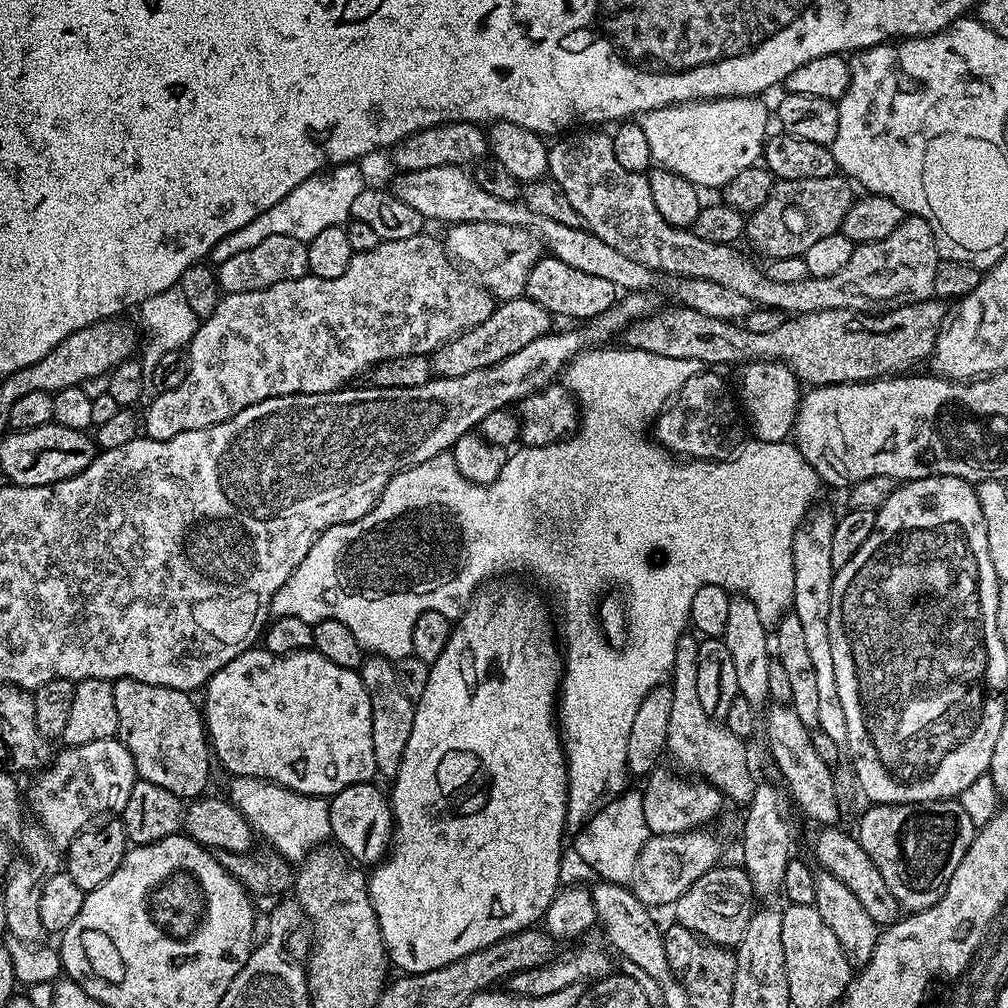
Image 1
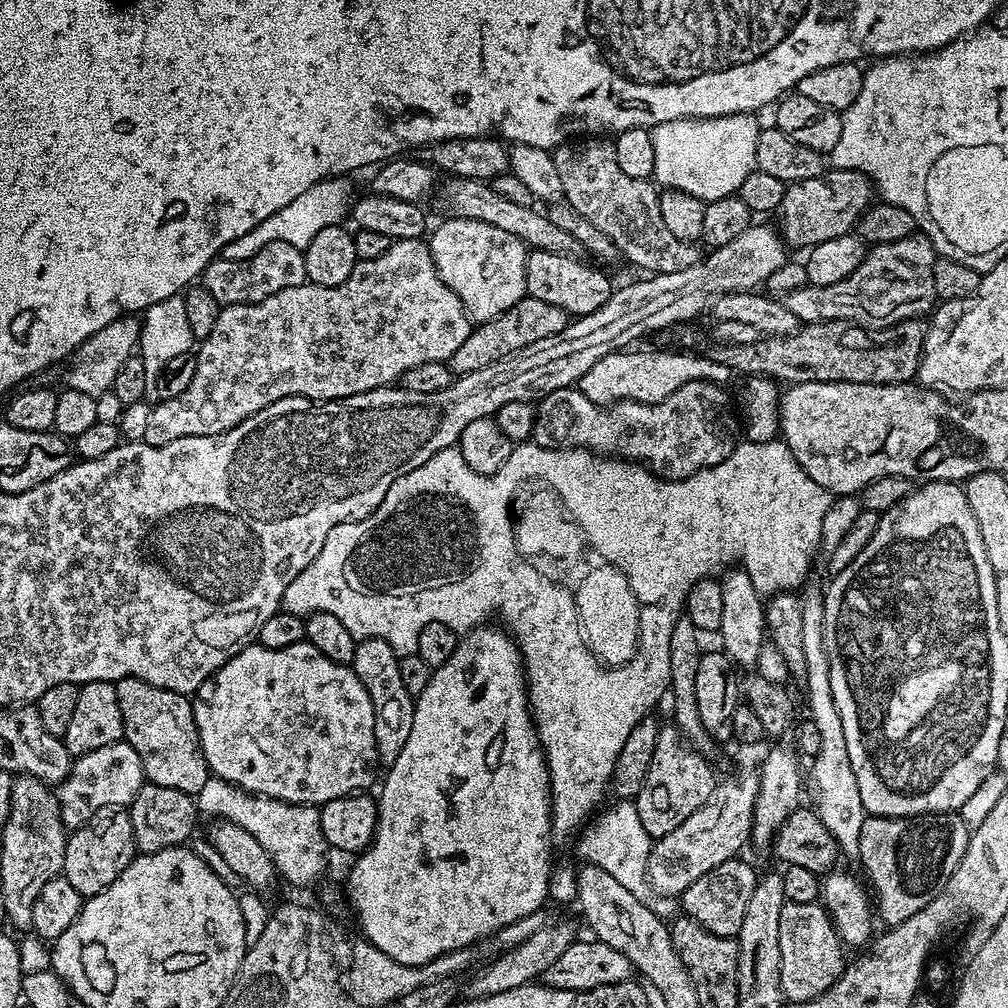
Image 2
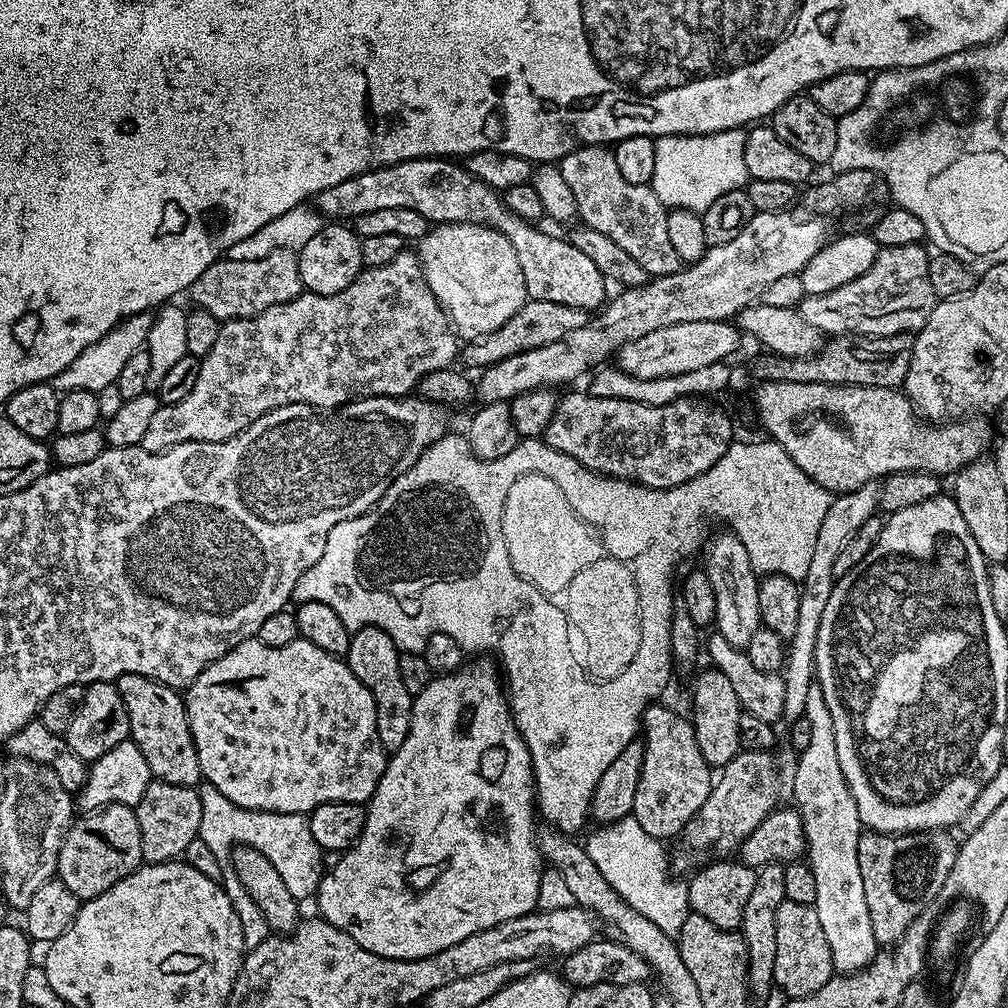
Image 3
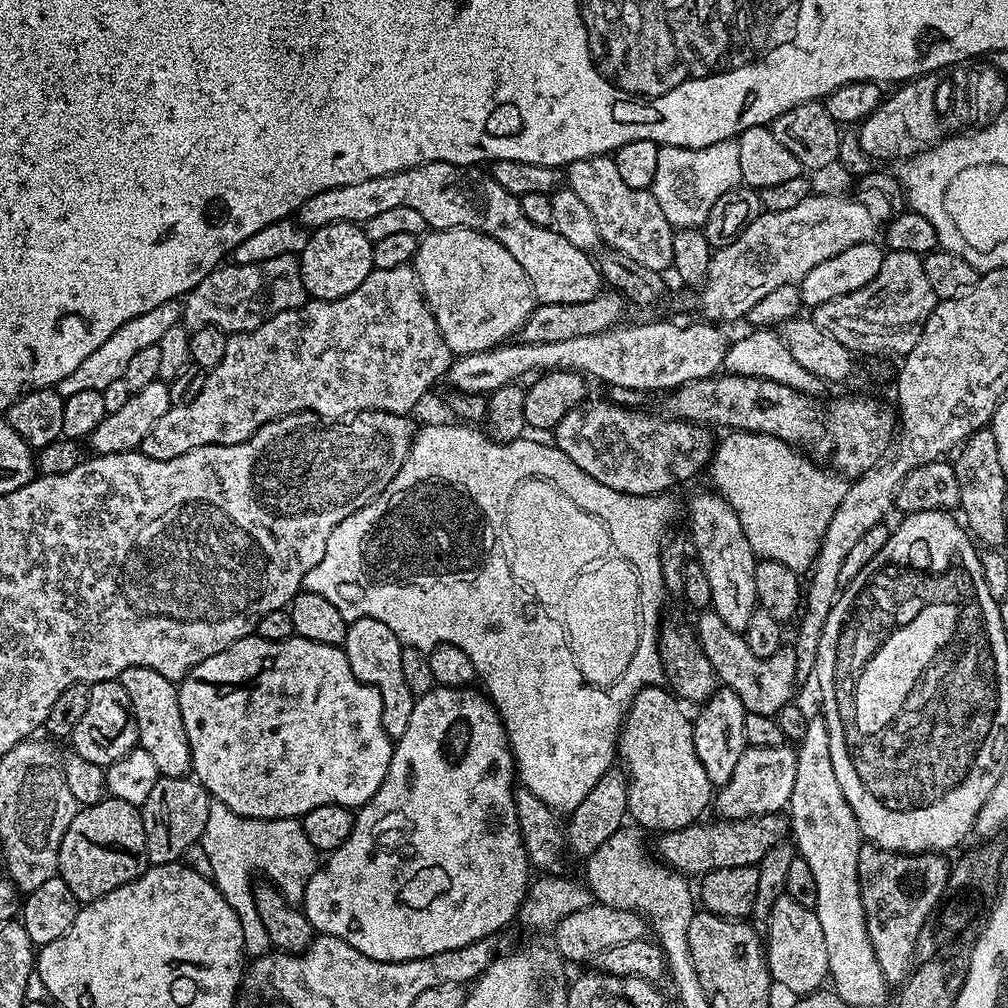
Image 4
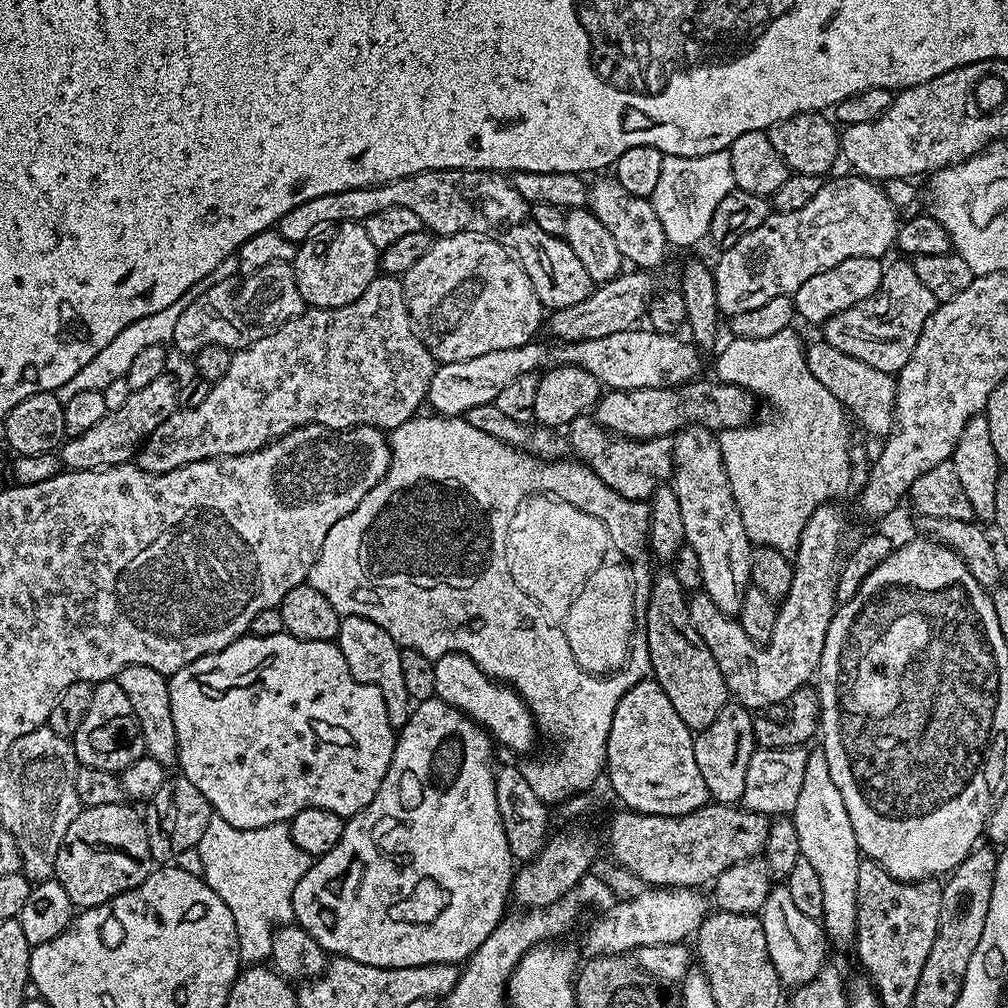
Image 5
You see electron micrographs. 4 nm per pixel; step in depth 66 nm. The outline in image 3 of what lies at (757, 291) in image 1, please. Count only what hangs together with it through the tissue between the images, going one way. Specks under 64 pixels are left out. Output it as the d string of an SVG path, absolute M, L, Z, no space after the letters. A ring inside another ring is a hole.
M586 144L583 148L575 148L558 162L558 167L574 194L574 202L578 202L578 216L585 225L622 246L645 268L649 277L669 276L680 271L682 262L678 250L674 250L670 234L666 234L664 203L656 197L651 186L626 182L626 178L622 178L611 147ZM918 243L881 248L878 258L874 258L874 266L870 266L862 278L854 278L854 282L846 282L846 286L830 290L830 294L805 296L798 305L802 318L806 318L806 322L820 333L833 337L849 334L897 336L903 332L919 332L926 318L930 318L930 310L934 310L938 299L934 286L930 286L930 252L924 247L923 243Z

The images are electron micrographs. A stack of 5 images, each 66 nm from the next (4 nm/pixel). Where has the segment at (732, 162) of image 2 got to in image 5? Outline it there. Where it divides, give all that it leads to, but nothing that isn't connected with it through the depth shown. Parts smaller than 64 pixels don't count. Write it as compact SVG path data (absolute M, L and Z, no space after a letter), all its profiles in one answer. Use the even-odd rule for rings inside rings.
M727 150L701 156L665 156L658 186L654 186L650 199L669 245L688 248L700 239L703 241L710 230L710 218L714 218L714 210L718 210L718 202L735 188Z

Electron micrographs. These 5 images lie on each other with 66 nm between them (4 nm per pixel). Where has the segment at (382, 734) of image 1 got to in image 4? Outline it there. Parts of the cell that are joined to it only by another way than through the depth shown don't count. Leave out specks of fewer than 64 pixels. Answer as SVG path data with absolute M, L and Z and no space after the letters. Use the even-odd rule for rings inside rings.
M358 618L349 623L342 647L352 673L362 683L376 688L382 698L382 730L386 730L393 741L400 740L402 734L406 734L406 726L410 726L416 697L412 695L410 686L406 686L406 678L402 675L402 645L394 630L390 630L386 622L378 622L378 618Z

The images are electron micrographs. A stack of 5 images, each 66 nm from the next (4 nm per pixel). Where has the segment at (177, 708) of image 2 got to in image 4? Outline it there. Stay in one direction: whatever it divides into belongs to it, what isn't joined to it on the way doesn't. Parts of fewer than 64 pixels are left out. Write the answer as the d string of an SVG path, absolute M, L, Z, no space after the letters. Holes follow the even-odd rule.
M130 666L118 677L126 698L130 698L132 720L136 724L139 747L154 758L161 776L188 776L192 770L190 742L186 738L186 726L182 726L182 710L178 710L178 688L175 683L150 666Z

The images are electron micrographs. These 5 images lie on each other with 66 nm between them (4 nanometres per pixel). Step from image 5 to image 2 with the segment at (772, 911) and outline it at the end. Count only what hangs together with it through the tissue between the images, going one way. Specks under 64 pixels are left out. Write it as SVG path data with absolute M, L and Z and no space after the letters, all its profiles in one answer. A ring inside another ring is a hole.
M806 902L784 903L782 906L782 918L778 918L778 946L782 946L782 990L784 999L789 1005L796 1005L798 1002L806 1002L818 998L842 975L846 967L844 960L845 945L827 911L819 903L807 904Z

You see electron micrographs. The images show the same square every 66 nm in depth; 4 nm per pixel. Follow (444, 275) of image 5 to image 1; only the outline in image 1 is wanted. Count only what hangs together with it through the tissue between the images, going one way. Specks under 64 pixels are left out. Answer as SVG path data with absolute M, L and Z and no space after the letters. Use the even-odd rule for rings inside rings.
M470 222L453 224L447 232L448 237L443 237L442 243L449 257L461 269L471 273L480 287L488 289L497 301L516 300L525 295L530 270L542 256L541 241L527 228L502 226L494 222Z

